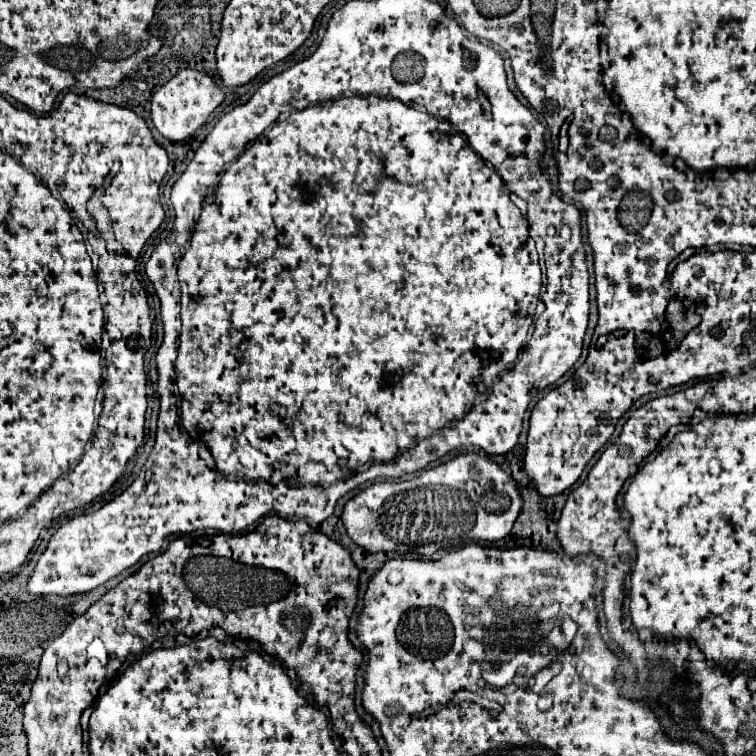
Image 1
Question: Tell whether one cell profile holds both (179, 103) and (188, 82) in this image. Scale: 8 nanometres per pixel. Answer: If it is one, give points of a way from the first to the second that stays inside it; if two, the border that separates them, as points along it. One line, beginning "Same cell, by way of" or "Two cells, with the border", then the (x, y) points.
Same cell, by way of (178, 92)

